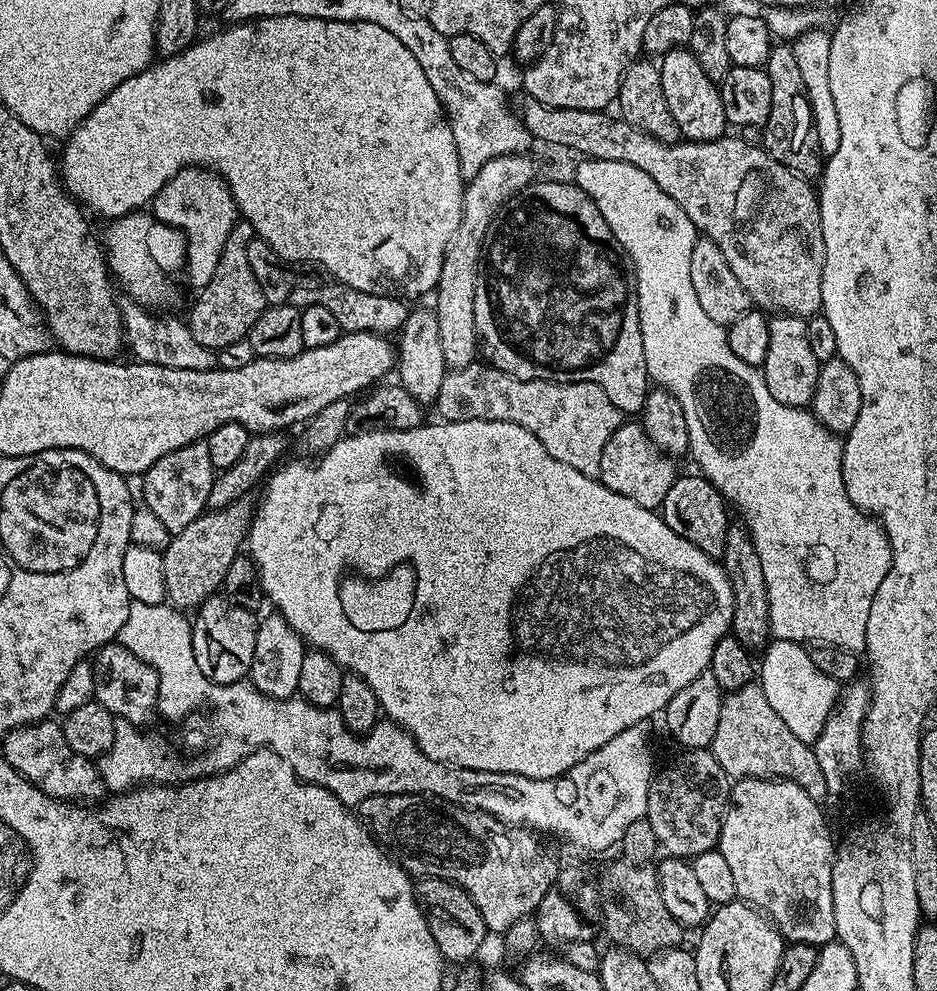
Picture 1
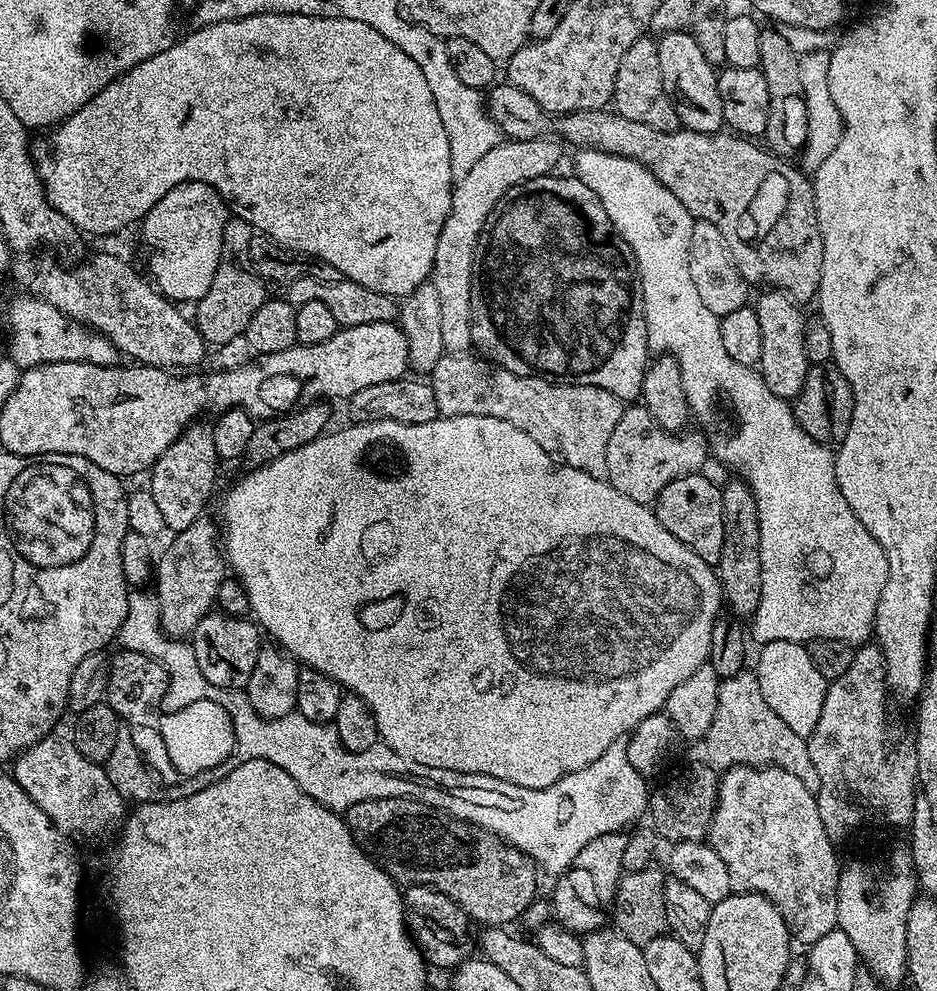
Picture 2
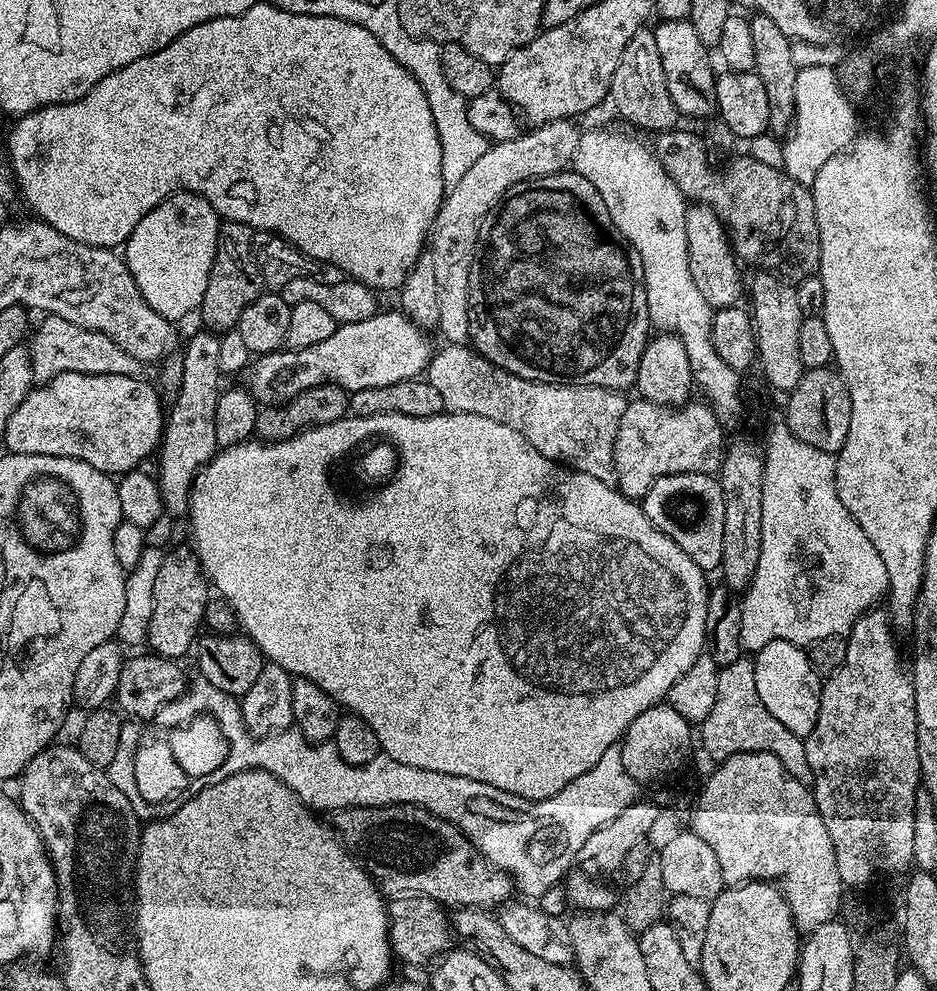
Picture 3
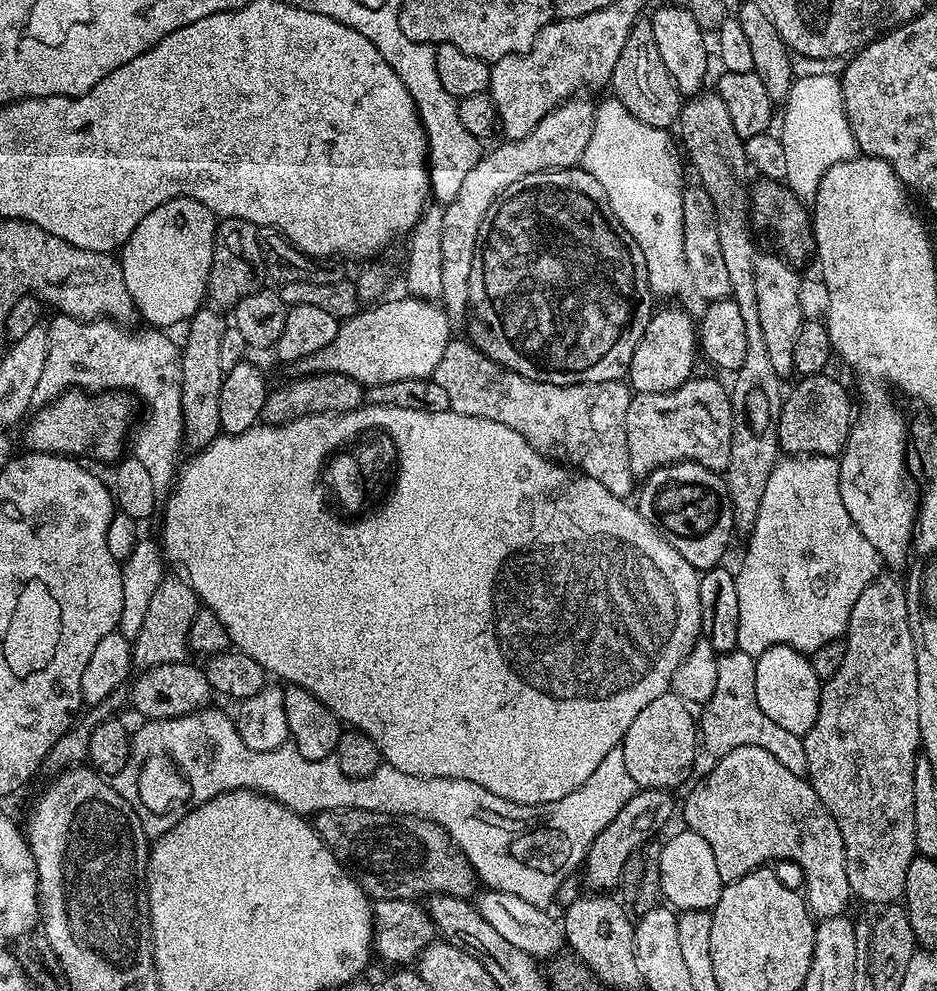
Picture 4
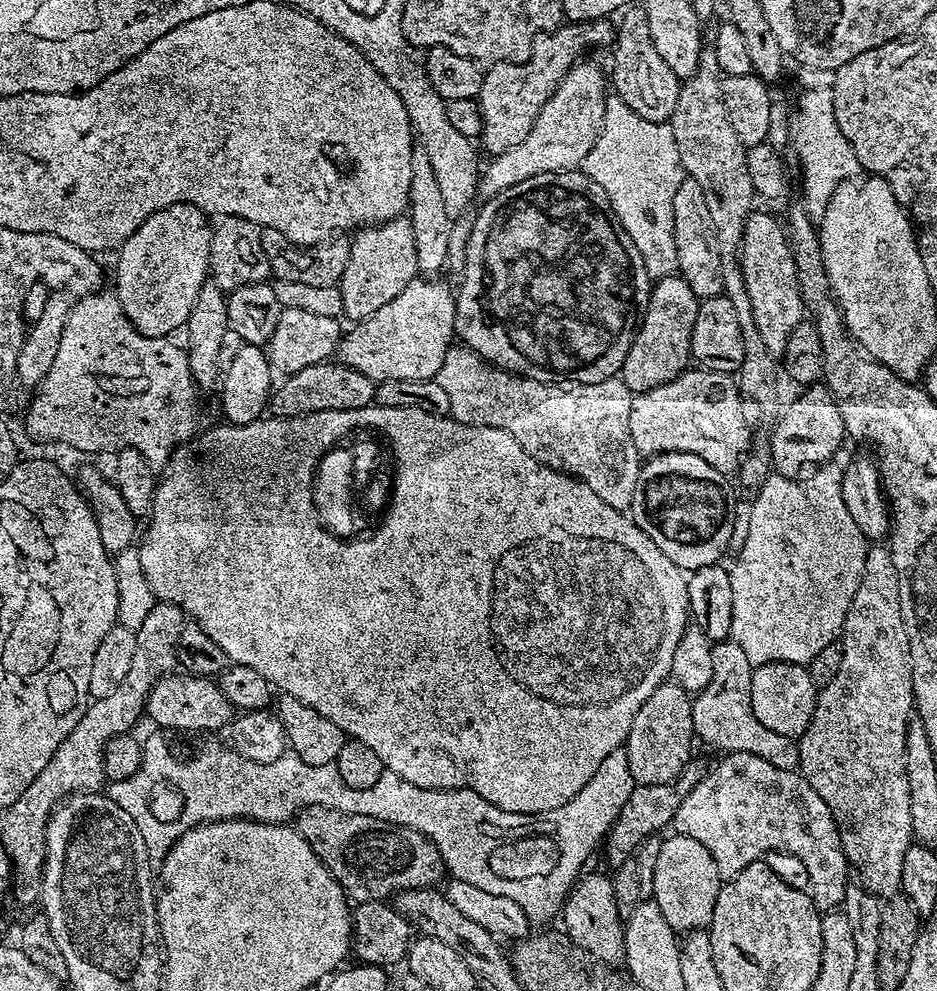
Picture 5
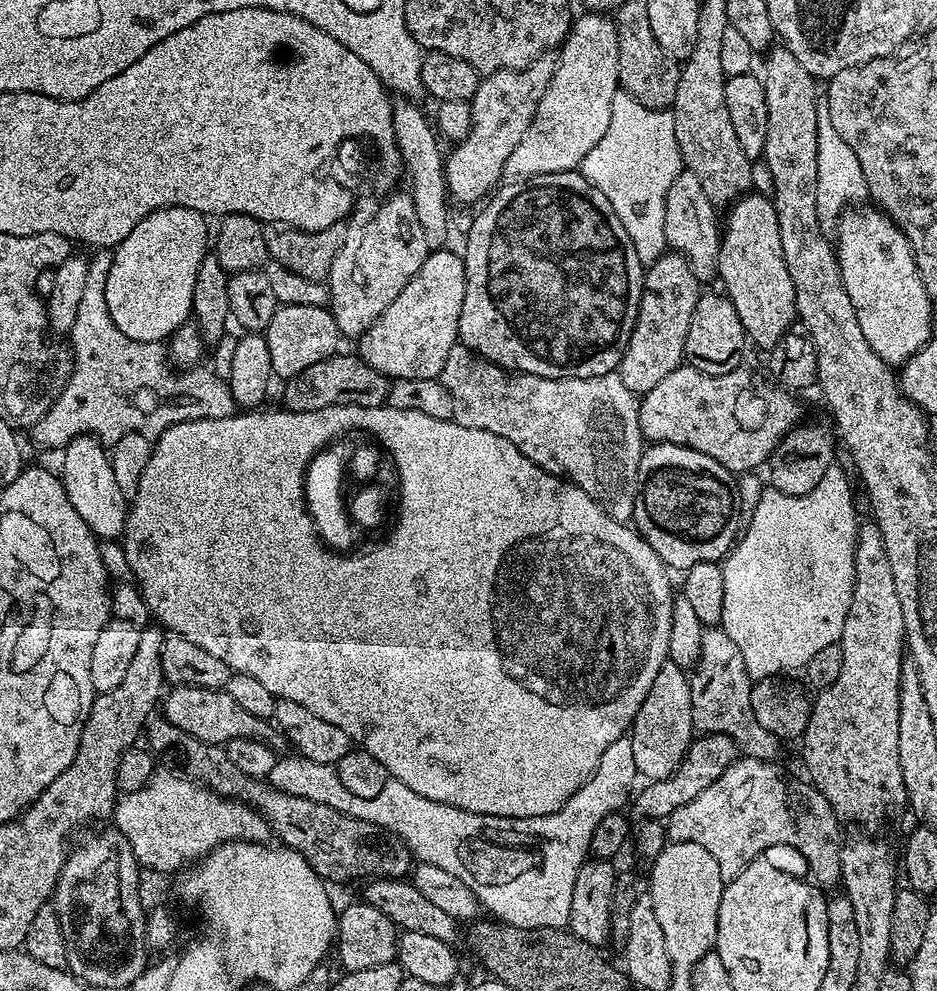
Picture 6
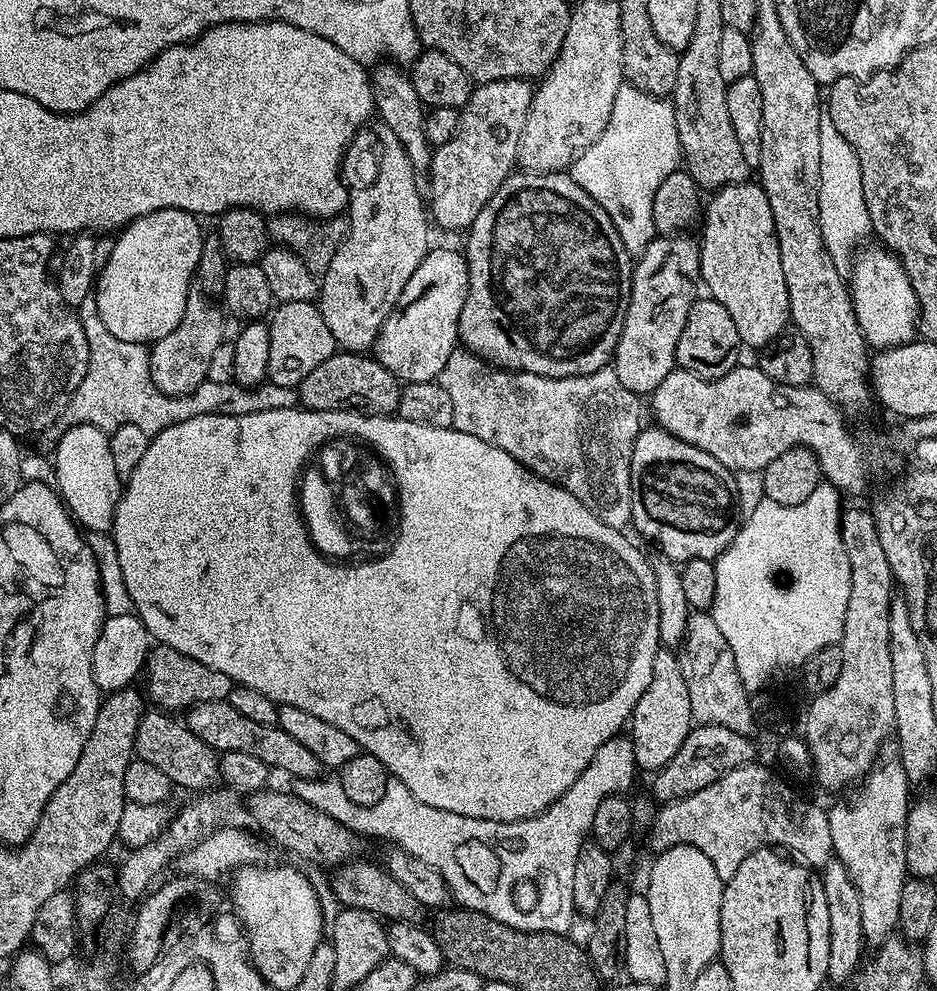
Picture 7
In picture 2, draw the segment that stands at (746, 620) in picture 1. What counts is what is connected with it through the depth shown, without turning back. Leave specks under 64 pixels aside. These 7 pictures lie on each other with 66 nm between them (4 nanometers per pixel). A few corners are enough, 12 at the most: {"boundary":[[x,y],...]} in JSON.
{"boundary":[[739,478],[721,487],[722,558],[731,615],[762,598],[758,504]]}

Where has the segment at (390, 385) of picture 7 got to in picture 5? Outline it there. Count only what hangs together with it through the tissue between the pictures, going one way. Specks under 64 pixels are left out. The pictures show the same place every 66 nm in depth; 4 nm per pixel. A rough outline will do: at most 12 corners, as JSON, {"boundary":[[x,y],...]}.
{"boundary":[[339,362],[284,376],[270,401],[276,418],[358,410],[377,381]]}

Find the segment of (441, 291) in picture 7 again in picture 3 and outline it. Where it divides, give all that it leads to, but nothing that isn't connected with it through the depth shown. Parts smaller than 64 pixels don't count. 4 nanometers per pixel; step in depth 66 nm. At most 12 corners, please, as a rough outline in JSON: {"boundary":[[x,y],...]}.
{"boundary":[[403,312],[337,326],[246,369],[257,402],[425,375],[434,344]]}

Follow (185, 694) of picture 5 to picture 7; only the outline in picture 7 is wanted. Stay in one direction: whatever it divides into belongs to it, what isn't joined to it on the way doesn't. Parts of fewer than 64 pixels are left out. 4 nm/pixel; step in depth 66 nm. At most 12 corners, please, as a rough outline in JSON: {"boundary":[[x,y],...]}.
{"boundary":[[227,700],[187,709],[217,754],[254,754],[270,770],[314,780],[322,766],[286,730]]}

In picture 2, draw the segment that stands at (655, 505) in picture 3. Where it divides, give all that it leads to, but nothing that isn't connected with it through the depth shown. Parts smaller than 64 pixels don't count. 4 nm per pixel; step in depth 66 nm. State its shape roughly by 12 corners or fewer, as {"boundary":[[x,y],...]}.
{"boundary":[[704,474],[663,488],[658,522],[702,562],[722,558],[721,485]]}

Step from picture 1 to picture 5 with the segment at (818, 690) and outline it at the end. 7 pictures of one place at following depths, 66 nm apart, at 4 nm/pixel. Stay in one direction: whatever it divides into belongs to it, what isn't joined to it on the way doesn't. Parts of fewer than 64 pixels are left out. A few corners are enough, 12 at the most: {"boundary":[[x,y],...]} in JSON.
{"boundary":[[755,665],[754,718],[799,738],[817,691],[805,665]]}

